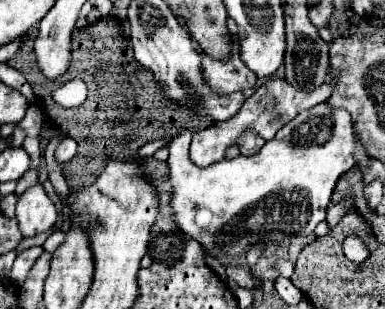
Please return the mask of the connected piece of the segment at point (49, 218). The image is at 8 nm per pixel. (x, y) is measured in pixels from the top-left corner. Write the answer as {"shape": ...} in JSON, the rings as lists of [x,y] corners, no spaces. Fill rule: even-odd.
{"shape":[[[40,184],[28,188],[16,204],[18,228],[24,236],[48,232],[58,222],[58,210]]]}

